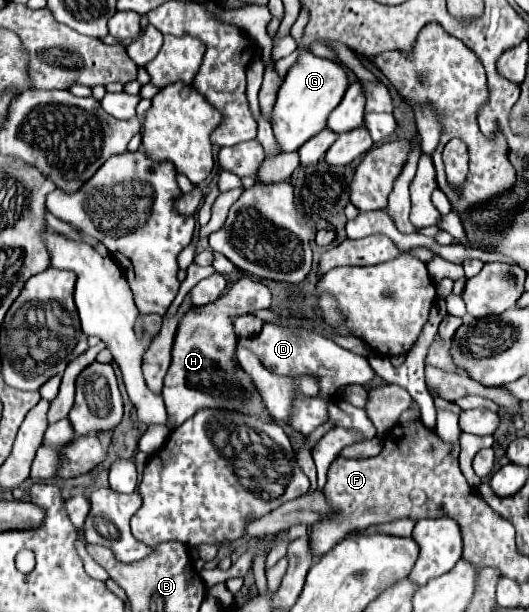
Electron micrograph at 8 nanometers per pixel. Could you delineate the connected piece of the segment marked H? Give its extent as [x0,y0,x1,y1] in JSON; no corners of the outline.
[162,276,274,430]

